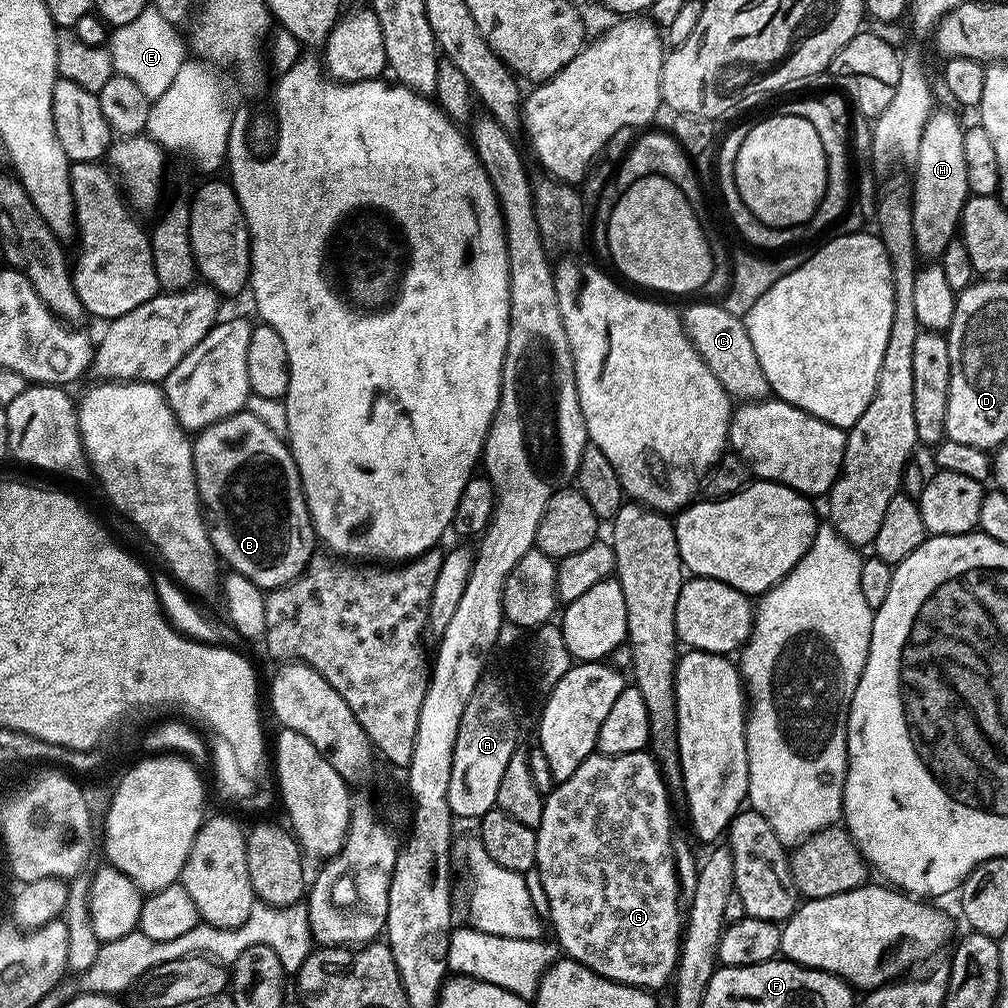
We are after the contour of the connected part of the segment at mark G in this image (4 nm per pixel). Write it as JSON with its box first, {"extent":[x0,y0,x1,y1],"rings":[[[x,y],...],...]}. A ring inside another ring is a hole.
{"extent":[535,751,682,990],"rings":[[[651,751],[635,752],[634,754],[618,754],[617,756],[605,756],[593,754],[570,774],[570,778],[559,781],[552,791],[544,798],[542,810],[542,822],[535,828],[538,838],[538,854],[536,855],[535,872],[542,878],[542,890],[546,890],[546,902],[548,903],[547,919],[550,928],[556,931],[555,943],[561,949],[564,948],[571,959],[585,964],[590,970],[594,970],[599,976],[607,980],[616,980],[620,984],[630,984],[645,990],[657,990],[664,983],[673,979],[676,971],[676,962],[680,957],[680,941],[682,939],[682,893],[680,880],[676,877],[676,859],[672,853],[672,806],[668,802],[670,789],[664,783],[664,775],[660,773],[660,766]]]}

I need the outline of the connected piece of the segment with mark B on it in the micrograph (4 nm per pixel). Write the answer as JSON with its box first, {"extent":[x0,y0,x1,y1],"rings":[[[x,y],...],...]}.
{"extent":[192,410,318,590],"rings":[[[245,410],[195,433],[192,457],[200,506],[204,510],[210,542],[217,557],[231,571],[244,575],[263,590],[281,588],[302,576],[317,551],[318,541],[302,491],[298,466],[282,437]]]}

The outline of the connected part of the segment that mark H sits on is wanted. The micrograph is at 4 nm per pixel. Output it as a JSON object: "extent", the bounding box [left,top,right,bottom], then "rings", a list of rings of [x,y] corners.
{"extent":[911,111,969,262],"rings":[[[933,111],[932,117],[922,130],[922,142],[918,142],[918,150],[914,157],[916,173],[911,173],[912,213],[914,214],[914,246],[917,257],[932,262],[943,256],[946,246],[950,246],[958,236],[960,214],[968,201],[969,191],[966,182],[966,162],[962,155],[962,138],[965,125],[952,112]]]}

